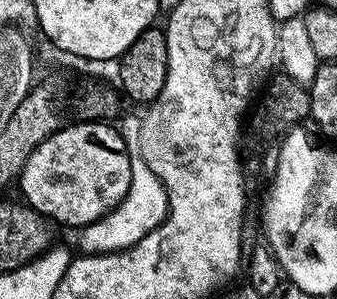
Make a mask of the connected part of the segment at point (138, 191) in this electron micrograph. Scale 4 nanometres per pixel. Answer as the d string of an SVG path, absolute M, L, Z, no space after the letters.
M143 117L122 118L121 132L127 150L131 153L131 162L133 163L133 183L129 187L129 195L115 209L111 210L106 217L103 217L95 225L88 225L82 230L79 245L84 254L98 255L101 253L125 253L132 249L141 239L148 237L155 229L163 226L169 212L169 198L167 188L161 183L157 175L145 163L145 155L141 151L141 131L143 130Z

